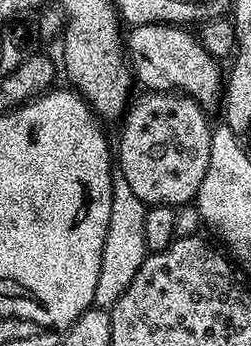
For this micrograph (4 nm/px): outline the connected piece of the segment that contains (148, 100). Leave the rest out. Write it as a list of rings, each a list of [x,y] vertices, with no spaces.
[[[145,92],[142,93],[142,98],[134,97],[131,105],[123,119],[125,127],[121,130],[121,147],[116,147],[115,158],[119,163],[119,174],[127,180],[127,184],[131,184],[131,189],[135,191],[135,196],[139,196],[139,200],[143,200],[149,206],[172,206],[180,208],[186,204],[192,203],[196,199],[199,192],[199,184],[203,184],[203,176],[207,176],[207,164],[211,160],[211,136],[213,131],[211,129],[211,122],[205,119],[206,111],[196,102],[195,99],[190,98],[188,94],[180,92]]]

